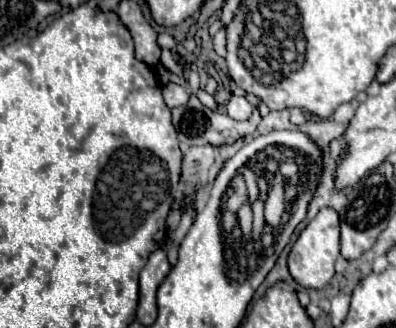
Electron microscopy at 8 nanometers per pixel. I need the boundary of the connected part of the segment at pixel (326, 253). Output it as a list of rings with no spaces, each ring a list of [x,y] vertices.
[[[325,207],[317,213],[317,217],[301,231],[299,239],[289,253],[289,271],[293,279],[307,289],[325,287],[335,275],[335,259],[339,257],[339,217],[337,211]]]

